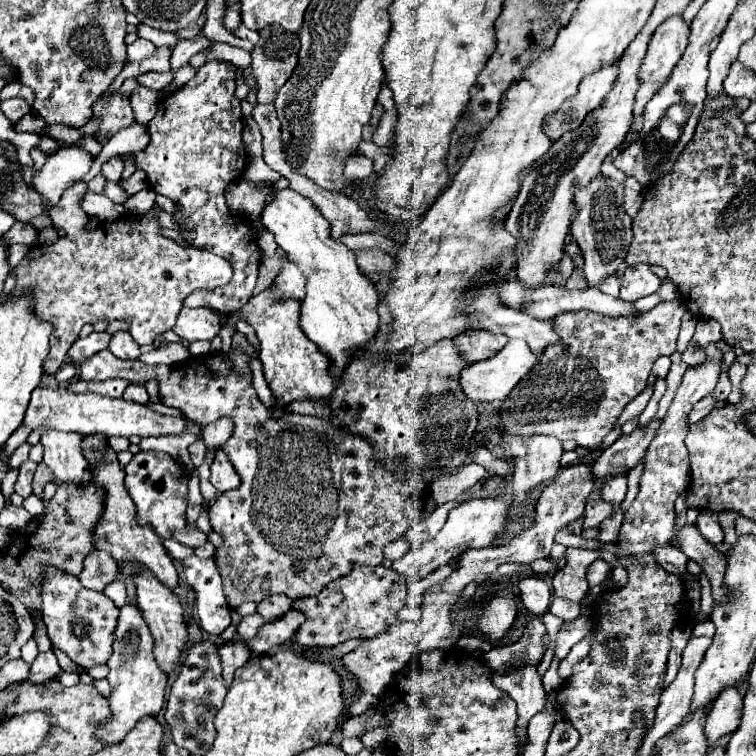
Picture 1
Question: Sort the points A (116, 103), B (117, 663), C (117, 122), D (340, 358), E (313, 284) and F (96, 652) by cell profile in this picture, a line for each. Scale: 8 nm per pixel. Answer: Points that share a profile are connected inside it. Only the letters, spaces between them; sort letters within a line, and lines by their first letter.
A C
B
D E
F

